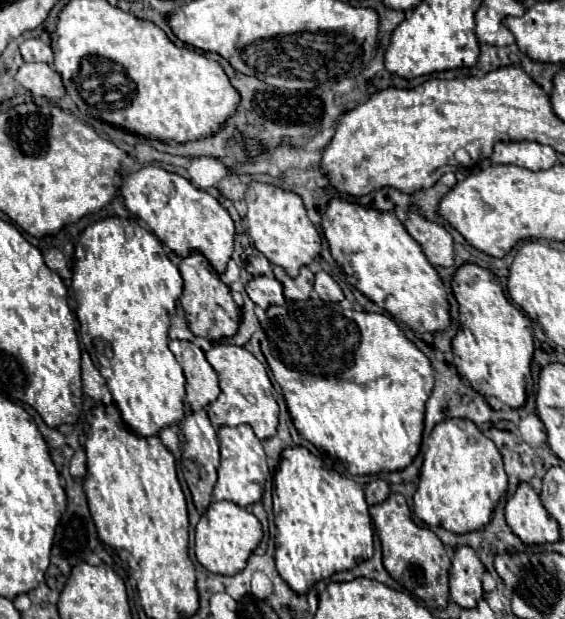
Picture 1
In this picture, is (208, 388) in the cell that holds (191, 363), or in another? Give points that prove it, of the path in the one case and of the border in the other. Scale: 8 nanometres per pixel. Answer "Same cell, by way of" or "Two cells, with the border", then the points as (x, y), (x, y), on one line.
Same cell, by way of (202, 384)

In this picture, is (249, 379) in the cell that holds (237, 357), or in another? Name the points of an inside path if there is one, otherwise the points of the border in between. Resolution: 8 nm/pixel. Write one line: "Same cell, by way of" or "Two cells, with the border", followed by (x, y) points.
Same cell, by way of (245, 366)

